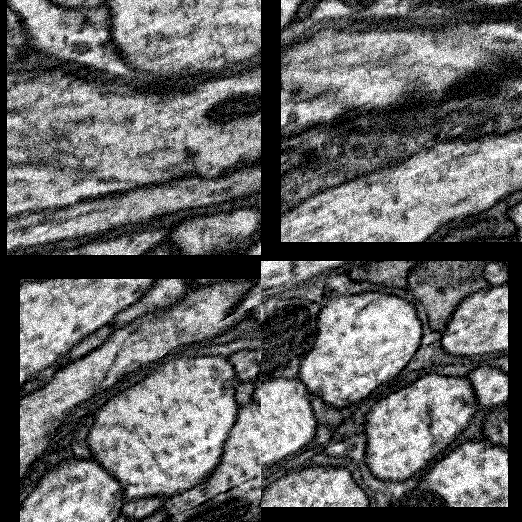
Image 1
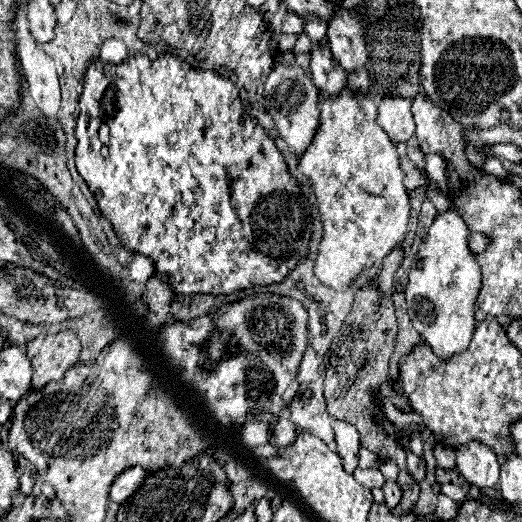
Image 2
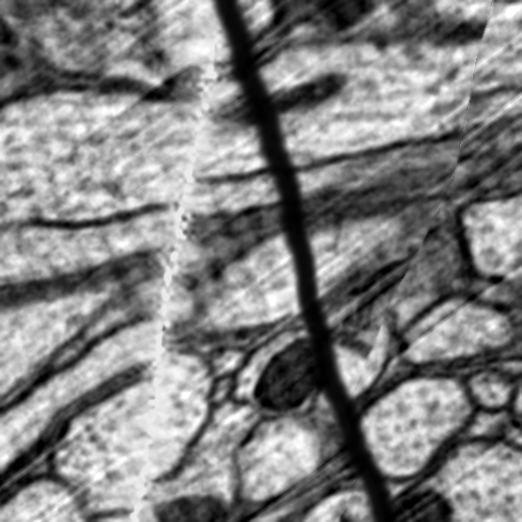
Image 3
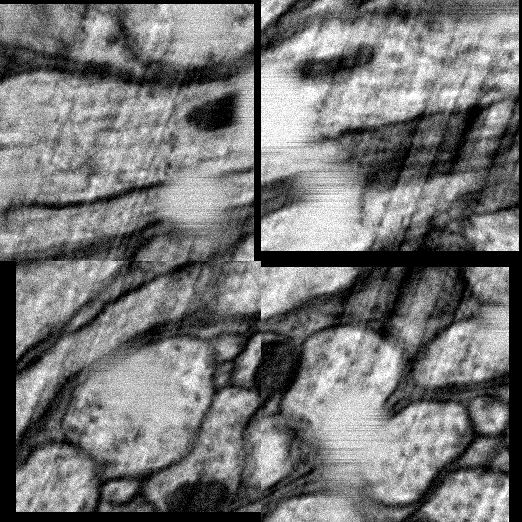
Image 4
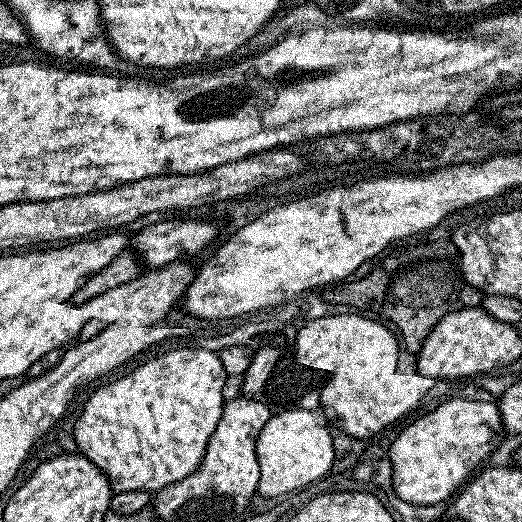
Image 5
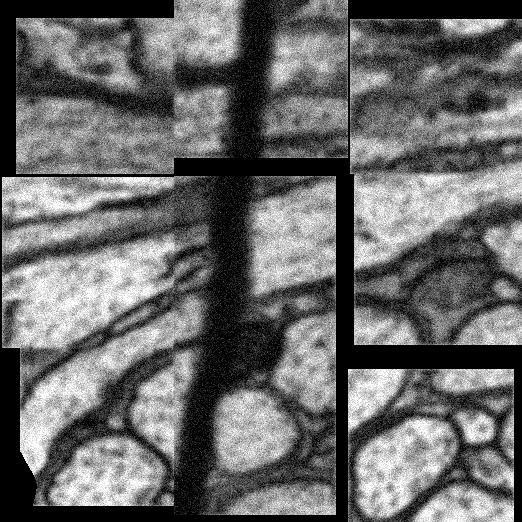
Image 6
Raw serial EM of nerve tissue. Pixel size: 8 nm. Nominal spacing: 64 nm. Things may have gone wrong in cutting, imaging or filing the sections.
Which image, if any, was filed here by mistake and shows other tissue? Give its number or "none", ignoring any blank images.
2

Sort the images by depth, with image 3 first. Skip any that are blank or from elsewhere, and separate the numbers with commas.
3, 4, 5, 1, 6

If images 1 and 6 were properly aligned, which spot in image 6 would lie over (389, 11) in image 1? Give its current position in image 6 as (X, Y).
(331, 4)

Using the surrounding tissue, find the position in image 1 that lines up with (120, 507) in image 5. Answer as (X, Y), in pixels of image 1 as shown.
(129, 514)

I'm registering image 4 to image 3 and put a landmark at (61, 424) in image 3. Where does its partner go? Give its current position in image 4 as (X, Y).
(69, 391)

